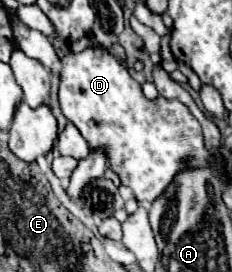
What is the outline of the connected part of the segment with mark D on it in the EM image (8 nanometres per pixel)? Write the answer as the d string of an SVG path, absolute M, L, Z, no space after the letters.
M90 46L80 54L70 52L62 56L60 62L62 70L60 70L58 100L64 116L80 130L80 134L92 148L104 146L104 150L108 150L112 170L120 176L124 186L132 188L138 202L156 200L164 192L168 182L172 182L172 178L184 166L202 166L206 164L206 160L212 160L212 156L204 148L200 124L188 112L188 108L178 100L166 100L162 96L156 100L144 98L142 86L130 74L124 74L126 64L116 60L108 50Z

